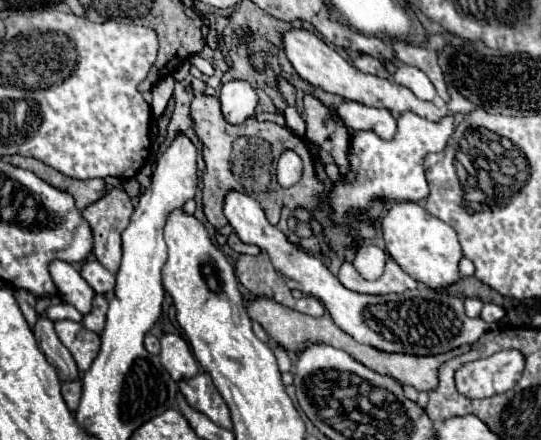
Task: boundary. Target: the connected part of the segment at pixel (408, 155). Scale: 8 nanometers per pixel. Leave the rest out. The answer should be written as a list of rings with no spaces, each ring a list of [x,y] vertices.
[[[404,112],[398,116],[396,120],[398,124],[398,130],[394,134],[392,140],[382,140],[380,136],[372,134],[372,132],[352,132],[352,138],[350,138],[350,146],[348,146],[348,172],[346,174],[340,174],[338,166],[336,164],[326,164],[324,170],[332,182],[332,188],[328,192],[328,204],[330,204],[330,220],[336,224],[336,226],[346,226],[350,230],[350,236],[352,236],[352,248],[358,250],[358,242],[362,240],[360,234],[356,232],[354,228],[354,222],[356,220],[362,220],[362,222],[368,222],[370,220],[370,206],[374,200],[394,200],[394,202],[418,202],[422,198],[428,196],[428,182],[426,182],[426,176],[424,176],[424,156],[428,152],[440,152],[444,150],[448,138],[452,136],[454,132],[454,116],[446,116],[442,118],[440,122],[430,122],[422,116],[416,116],[412,112]]]

